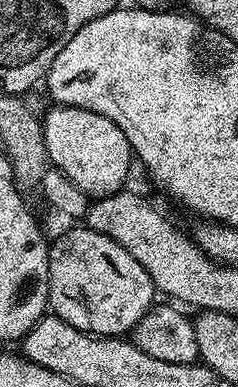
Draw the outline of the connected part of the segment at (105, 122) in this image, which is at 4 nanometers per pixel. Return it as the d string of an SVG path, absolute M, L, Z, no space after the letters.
M51 105L51 110L44 114L44 144L50 157L49 165L64 172L76 188L80 188L91 199L107 198L119 194L127 185L126 177L130 174L132 151L124 132L104 116L88 112L75 106Z

